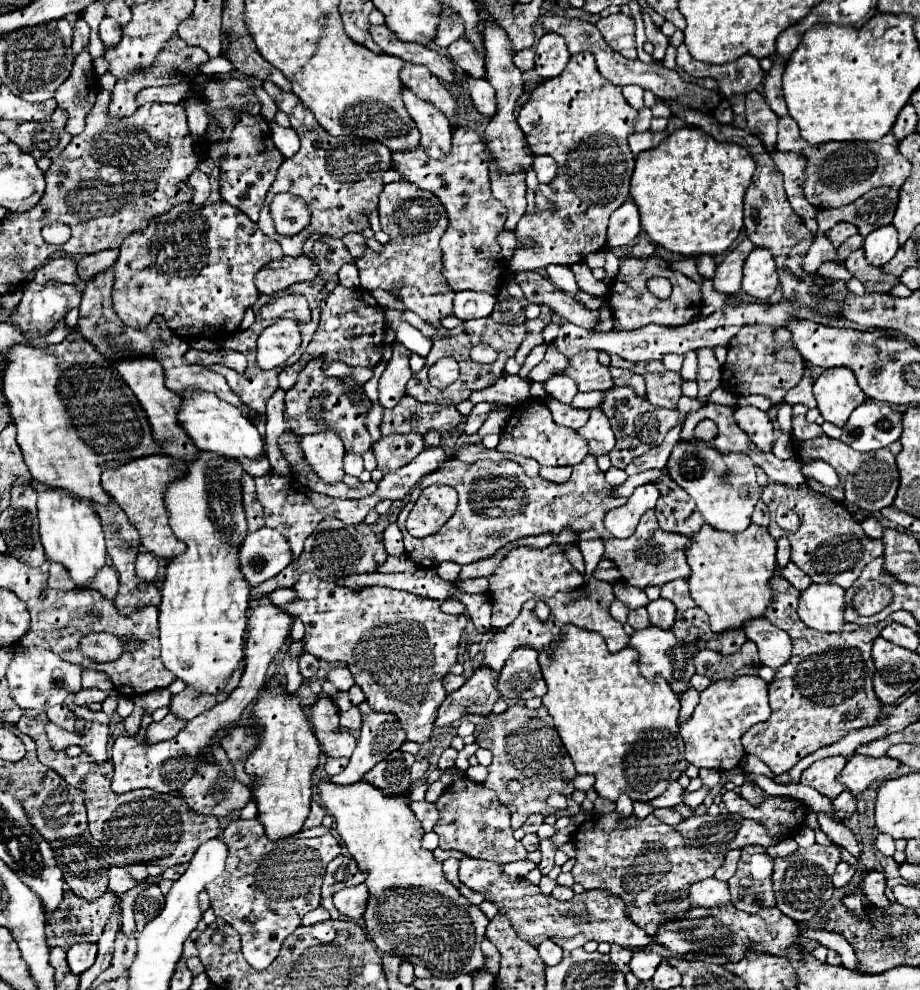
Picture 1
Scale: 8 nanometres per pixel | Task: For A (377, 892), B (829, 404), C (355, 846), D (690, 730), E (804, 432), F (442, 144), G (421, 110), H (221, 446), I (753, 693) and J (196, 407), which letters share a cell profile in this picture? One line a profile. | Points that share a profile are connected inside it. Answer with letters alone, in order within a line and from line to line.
A C
B
D I
E
F G
H J

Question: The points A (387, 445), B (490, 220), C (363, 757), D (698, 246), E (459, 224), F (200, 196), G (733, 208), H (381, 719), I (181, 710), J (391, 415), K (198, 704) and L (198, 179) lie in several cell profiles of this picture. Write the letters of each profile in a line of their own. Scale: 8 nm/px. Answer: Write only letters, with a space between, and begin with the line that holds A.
A
B E
C H
D G
F L
I K
J

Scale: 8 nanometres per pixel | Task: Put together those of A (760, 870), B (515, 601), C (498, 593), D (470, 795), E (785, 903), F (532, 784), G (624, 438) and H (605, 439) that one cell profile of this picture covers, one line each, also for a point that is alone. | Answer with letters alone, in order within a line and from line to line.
A
B C
D
E
F
G
H

